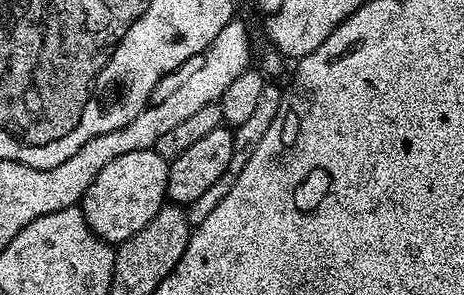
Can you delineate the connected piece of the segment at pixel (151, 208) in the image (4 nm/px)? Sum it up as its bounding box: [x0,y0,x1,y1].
[79,149,169,245]

